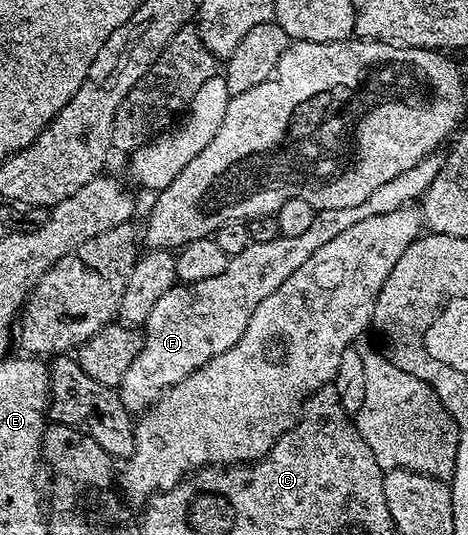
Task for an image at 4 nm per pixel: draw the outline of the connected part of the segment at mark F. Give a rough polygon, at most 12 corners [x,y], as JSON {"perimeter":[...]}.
{"perimeter":[[418,160],[302,236],[252,242],[170,287],[118,393],[129,412],[238,342],[254,308],[338,232],[421,199]]}

